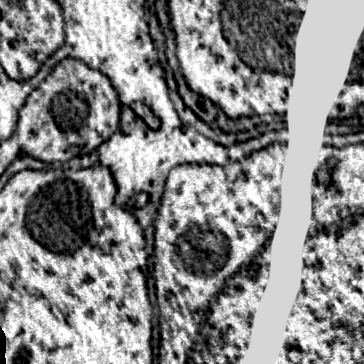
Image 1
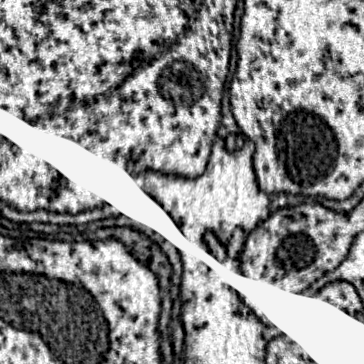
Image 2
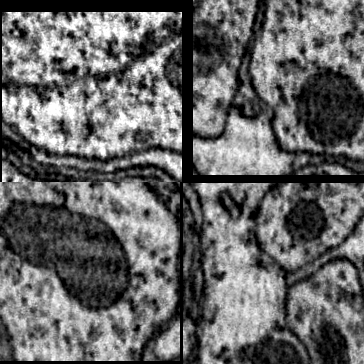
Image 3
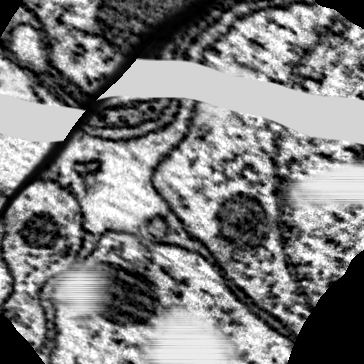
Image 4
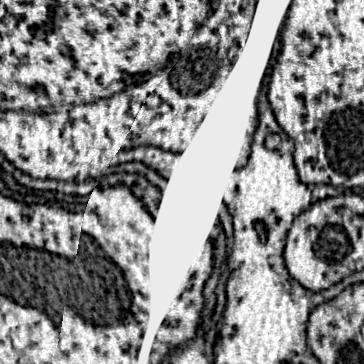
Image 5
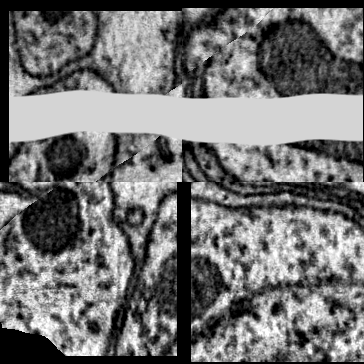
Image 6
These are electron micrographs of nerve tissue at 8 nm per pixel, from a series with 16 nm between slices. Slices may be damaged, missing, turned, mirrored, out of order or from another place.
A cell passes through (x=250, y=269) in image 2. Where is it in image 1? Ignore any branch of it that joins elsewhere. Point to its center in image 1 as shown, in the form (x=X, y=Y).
(x=74, y=112)

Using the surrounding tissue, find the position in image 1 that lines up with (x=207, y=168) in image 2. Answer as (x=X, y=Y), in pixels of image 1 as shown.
(x=166, y=175)

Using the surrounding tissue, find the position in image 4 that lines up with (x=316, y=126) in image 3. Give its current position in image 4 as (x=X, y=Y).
(x=109, y=271)

